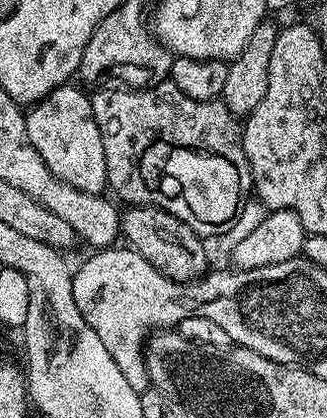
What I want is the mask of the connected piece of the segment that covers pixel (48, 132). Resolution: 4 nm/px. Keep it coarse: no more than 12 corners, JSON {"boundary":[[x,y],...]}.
{"boundary":[[55,88],[25,114],[25,131],[59,180],[107,186],[90,95]]}

